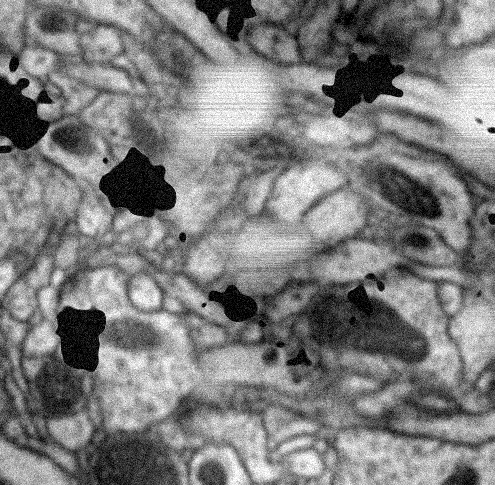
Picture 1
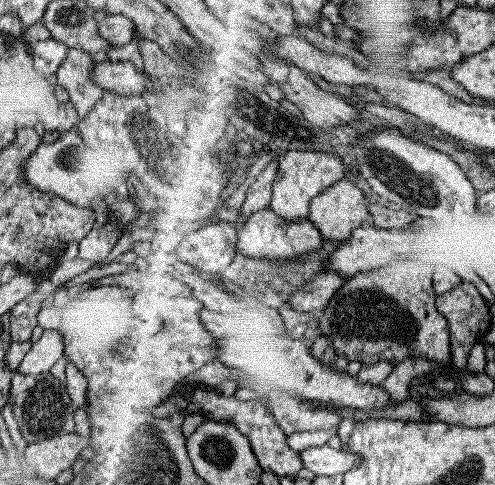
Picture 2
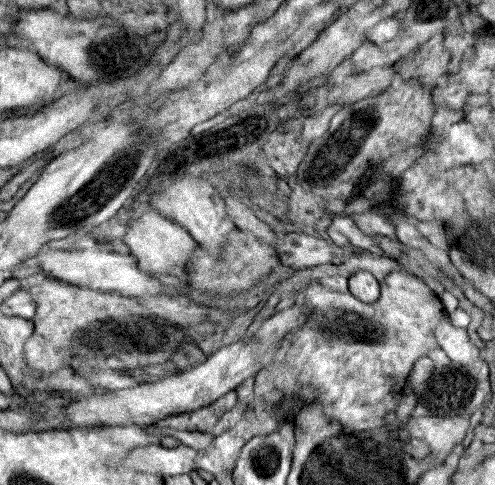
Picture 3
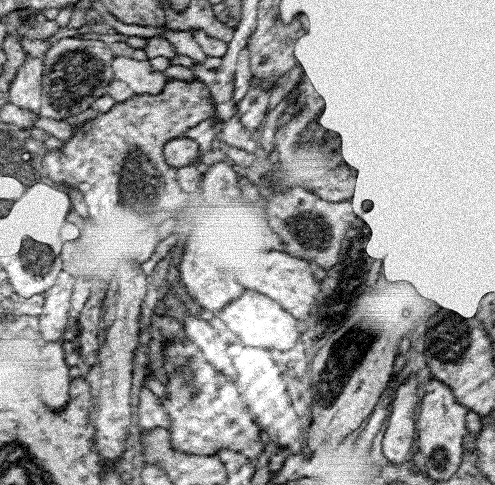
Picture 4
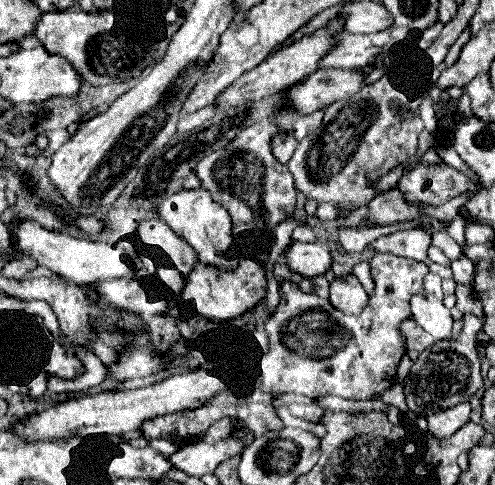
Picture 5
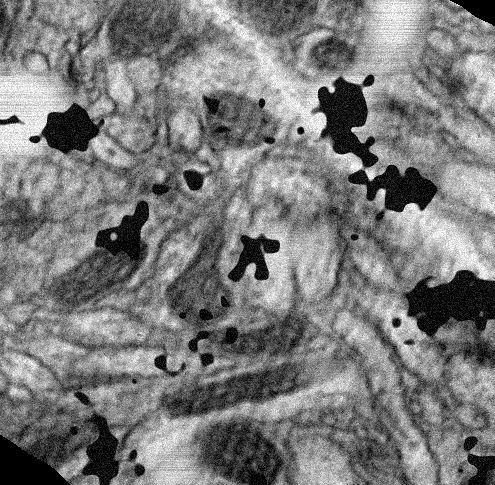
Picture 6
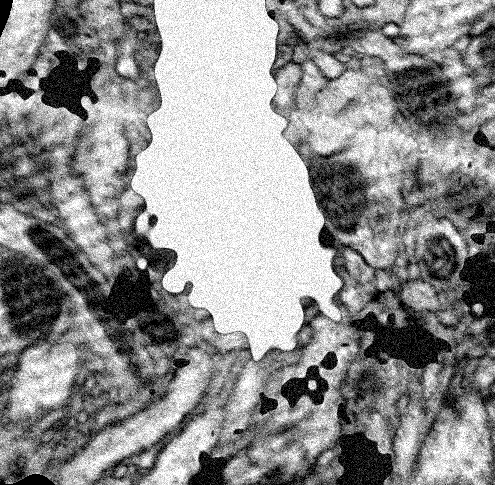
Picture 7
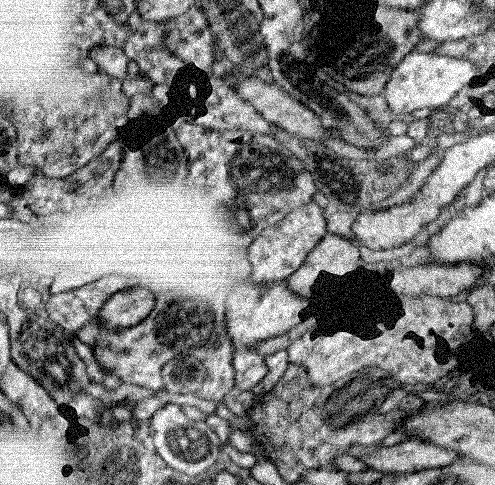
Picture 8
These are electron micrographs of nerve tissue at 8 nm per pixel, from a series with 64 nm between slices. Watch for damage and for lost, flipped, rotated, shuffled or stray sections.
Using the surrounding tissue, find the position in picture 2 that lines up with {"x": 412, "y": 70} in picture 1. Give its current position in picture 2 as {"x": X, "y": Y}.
{"x": 411, "y": 74}

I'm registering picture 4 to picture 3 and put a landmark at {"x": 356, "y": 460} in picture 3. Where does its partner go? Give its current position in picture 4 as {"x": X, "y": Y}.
{"x": 7, "y": 167}

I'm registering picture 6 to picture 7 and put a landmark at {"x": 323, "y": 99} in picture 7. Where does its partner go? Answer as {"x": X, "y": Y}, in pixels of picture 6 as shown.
{"x": 133, "y": 124}

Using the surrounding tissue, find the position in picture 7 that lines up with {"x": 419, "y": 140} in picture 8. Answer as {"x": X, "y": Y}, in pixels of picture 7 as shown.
{"x": 106, "y": 389}

